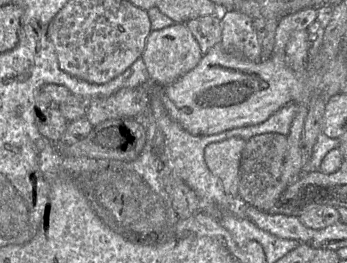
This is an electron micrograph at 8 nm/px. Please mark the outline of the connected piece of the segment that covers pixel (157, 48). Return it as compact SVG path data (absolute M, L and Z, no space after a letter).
M174 24L150 32L141 58L147 68L150 81L157 86L165 87L195 68L202 56L198 42L186 25Z

